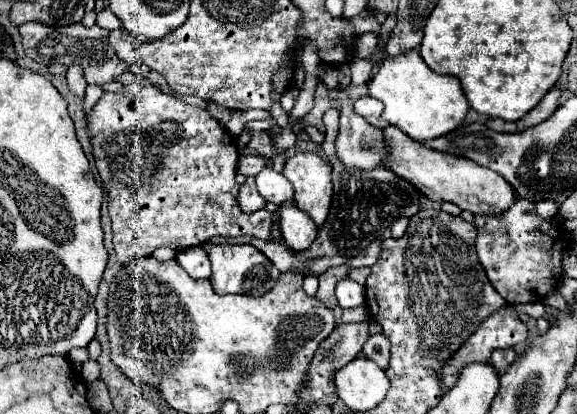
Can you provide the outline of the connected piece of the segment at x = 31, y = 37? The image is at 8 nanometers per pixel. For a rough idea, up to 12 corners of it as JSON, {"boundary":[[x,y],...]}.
{"boundary":[[97,23],[19,27],[37,63],[81,65],[87,85],[117,81],[127,63]]}

